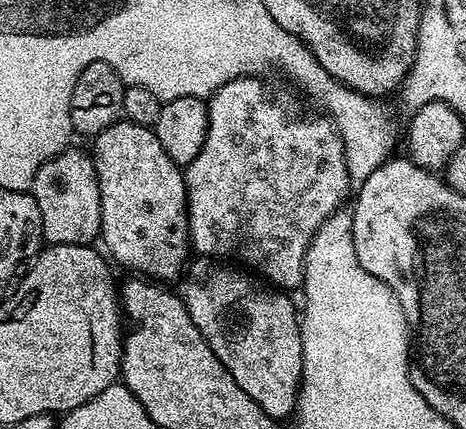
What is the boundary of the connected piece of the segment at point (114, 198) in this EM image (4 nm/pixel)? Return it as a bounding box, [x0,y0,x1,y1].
[90,120,190,284]

